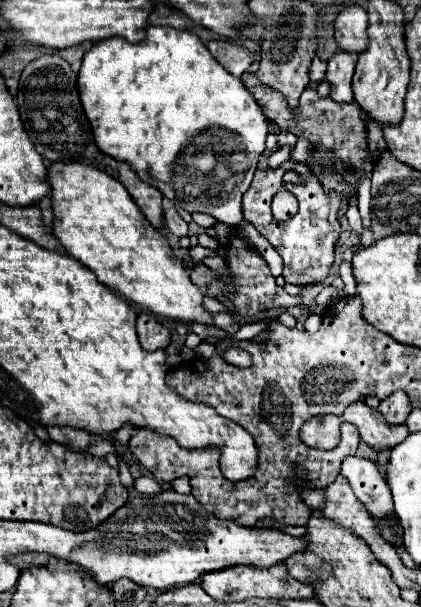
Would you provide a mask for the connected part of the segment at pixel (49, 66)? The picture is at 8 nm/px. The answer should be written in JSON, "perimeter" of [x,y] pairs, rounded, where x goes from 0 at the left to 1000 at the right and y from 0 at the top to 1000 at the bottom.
{"perimeter":[[[97,92],[78,99],[50,122],[45,135],[45,155],[40,171],[50,185],[50,201],[59,208],[59,217],[69,221],[74,234],[83,237],[88,250],[112,260],[116,267],[188,267],[221,277],[245,280],[249,287],[287,297],[297,303],[302,316],[321,329],[321,336],[335,343],[335,349],[349,356],[349,362],[378,376],[382,372],[382,343],[387,343],[387,320],[335,300],[325,283],[287,264],[273,264],[254,254],[245,254],[221,227],[221,214],[211,208],[211,198],[197,185],[188,148],[183,148],[183,122],[169,115],[164,102],[145,92]]]}

